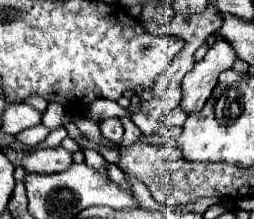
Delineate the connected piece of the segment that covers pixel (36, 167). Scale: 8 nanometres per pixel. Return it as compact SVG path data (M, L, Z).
M64 147L38 149L38 151L24 155L20 165L26 169L26 173L52 175L52 173L60 173L72 165L72 153L68 153Z

